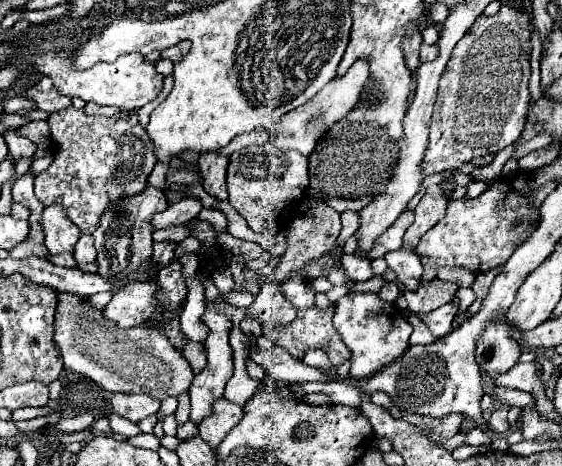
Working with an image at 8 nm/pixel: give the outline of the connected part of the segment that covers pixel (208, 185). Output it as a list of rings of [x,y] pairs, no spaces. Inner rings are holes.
[[[213,153],[213,155],[201,155],[199,159],[199,173],[203,177],[203,187],[209,195],[217,199],[227,199],[227,163],[229,157]]]

